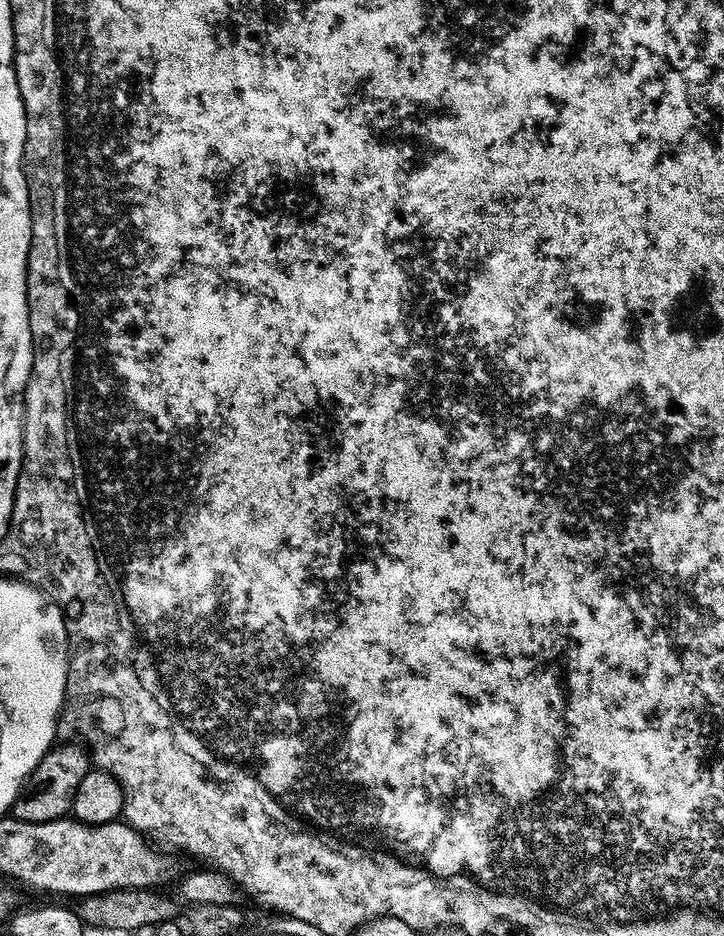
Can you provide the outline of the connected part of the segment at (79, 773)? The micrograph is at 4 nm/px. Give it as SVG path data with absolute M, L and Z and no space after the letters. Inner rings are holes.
M79 743L59 744L48 749L42 762L38 762L32 775L28 777L19 798L11 806L13 817L27 823L45 823L47 820L67 817L71 813L78 786L82 786L82 778L86 778L90 770L90 756Z

